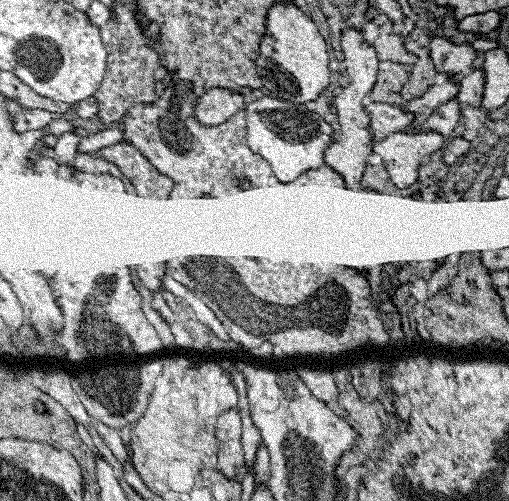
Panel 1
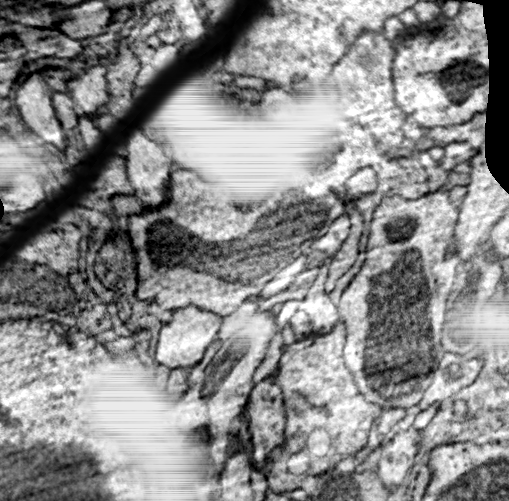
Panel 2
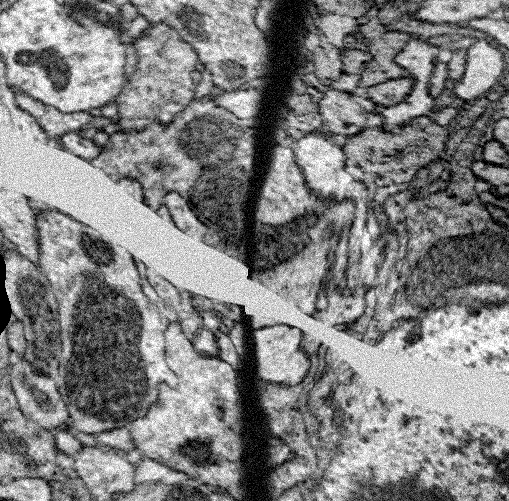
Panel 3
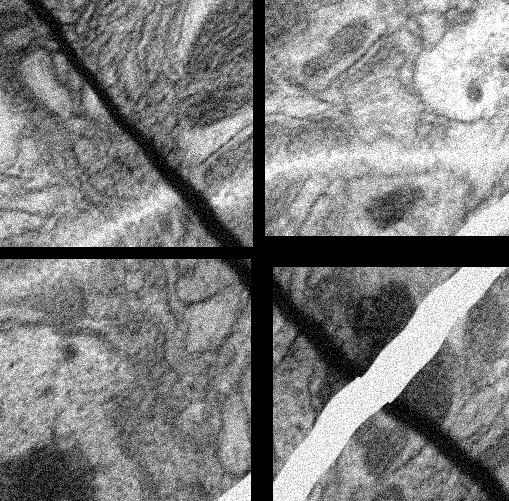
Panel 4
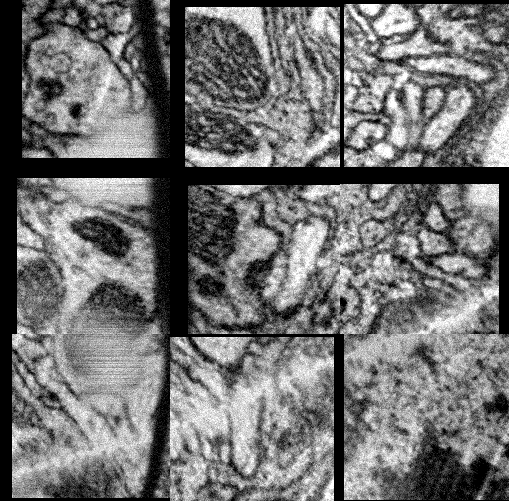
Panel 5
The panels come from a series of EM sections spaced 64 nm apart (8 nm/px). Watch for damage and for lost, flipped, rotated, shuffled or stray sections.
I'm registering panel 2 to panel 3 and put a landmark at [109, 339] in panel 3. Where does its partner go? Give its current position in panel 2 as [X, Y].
[401, 316]

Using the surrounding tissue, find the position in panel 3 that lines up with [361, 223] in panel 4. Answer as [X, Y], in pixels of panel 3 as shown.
[112, 265]

